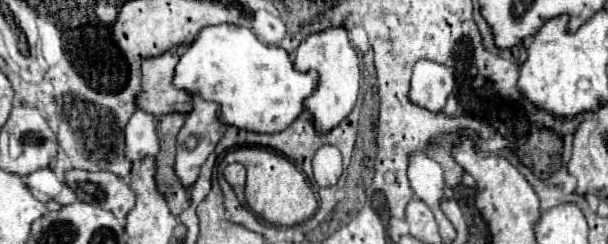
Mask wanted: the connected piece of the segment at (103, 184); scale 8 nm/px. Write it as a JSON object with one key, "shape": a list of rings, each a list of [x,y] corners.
{"shape":[[[68,170],[66,186],[74,190],[78,200],[110,210],[120,222],[124,222],[126,214],[134,208],[134,192],[122,178],[110,172]]]}

